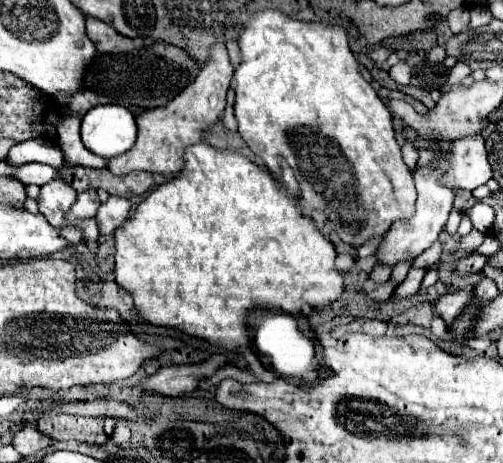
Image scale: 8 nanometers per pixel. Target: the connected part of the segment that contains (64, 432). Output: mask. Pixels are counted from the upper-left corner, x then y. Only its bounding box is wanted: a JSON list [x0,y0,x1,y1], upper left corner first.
[36,413,108,445]

